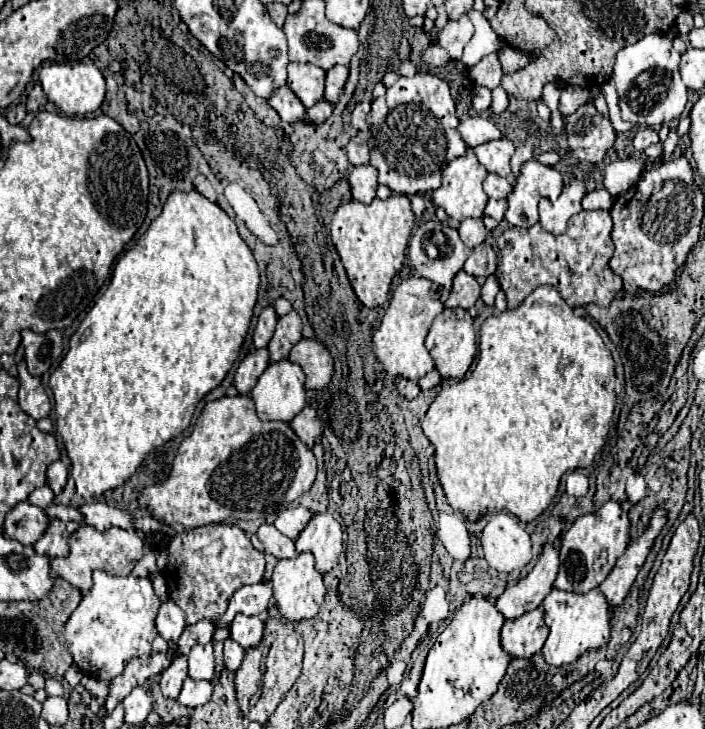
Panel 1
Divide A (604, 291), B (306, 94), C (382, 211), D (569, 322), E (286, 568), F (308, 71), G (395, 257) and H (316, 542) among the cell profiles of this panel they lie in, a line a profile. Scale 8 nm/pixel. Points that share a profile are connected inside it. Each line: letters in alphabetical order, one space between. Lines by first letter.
A
B F
C G
D
E
H

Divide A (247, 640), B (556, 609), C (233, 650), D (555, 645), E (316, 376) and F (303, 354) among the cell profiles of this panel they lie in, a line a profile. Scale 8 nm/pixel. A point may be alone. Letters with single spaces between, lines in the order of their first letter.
A
B D
C
E F

